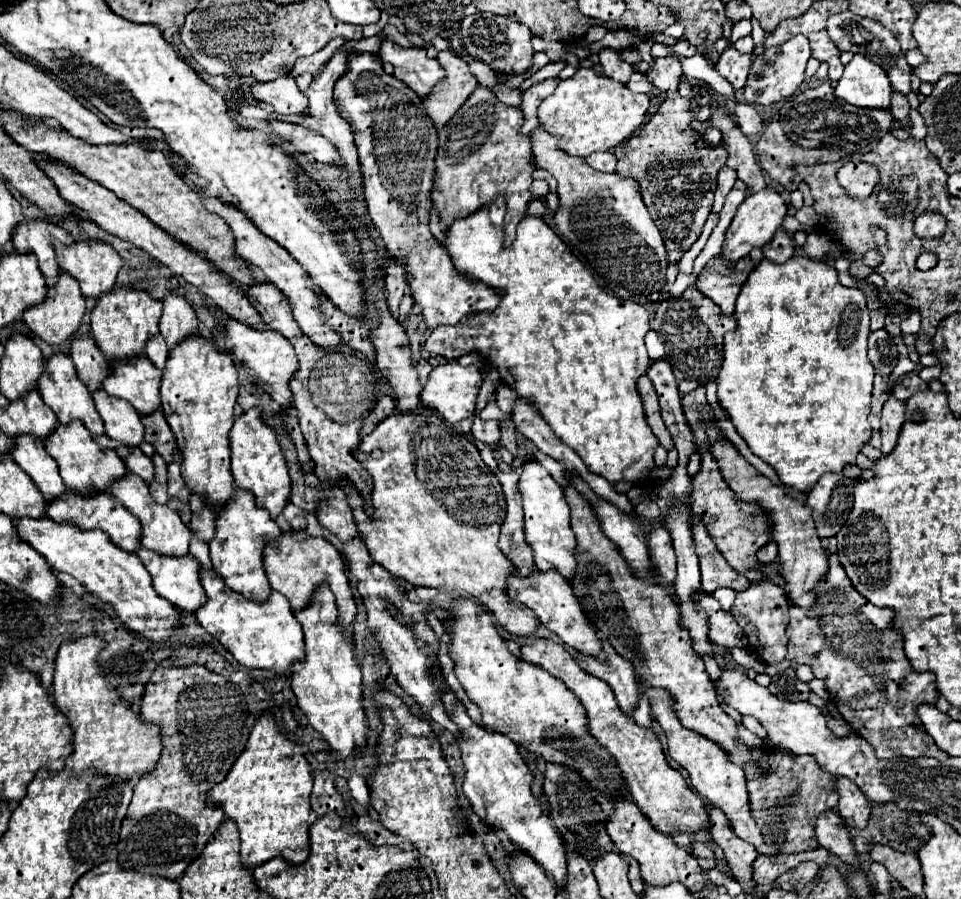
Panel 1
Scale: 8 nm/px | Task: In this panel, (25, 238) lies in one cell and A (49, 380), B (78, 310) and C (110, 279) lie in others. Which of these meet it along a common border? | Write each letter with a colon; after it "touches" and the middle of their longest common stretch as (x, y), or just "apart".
A: apart
B: touches (56, 282)
C: touches (55, 252)

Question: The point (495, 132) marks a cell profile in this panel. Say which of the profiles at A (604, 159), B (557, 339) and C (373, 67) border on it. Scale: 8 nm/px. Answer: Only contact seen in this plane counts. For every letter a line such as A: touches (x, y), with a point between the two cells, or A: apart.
A: apart
B: touches (503, 218)
C: touches (434, 169)

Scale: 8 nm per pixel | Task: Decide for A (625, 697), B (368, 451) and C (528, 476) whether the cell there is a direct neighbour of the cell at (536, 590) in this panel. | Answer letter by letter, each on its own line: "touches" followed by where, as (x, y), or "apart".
A: touches (601, 648)
B: touches (517, 599)
C: touches (556, 571)

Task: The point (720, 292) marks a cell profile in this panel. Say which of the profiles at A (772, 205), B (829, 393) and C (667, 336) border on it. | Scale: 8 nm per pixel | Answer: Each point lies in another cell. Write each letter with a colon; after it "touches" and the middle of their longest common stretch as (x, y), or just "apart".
A: touches (731, 261)
B: touches (740, 289)
C: touches (712, 301)

